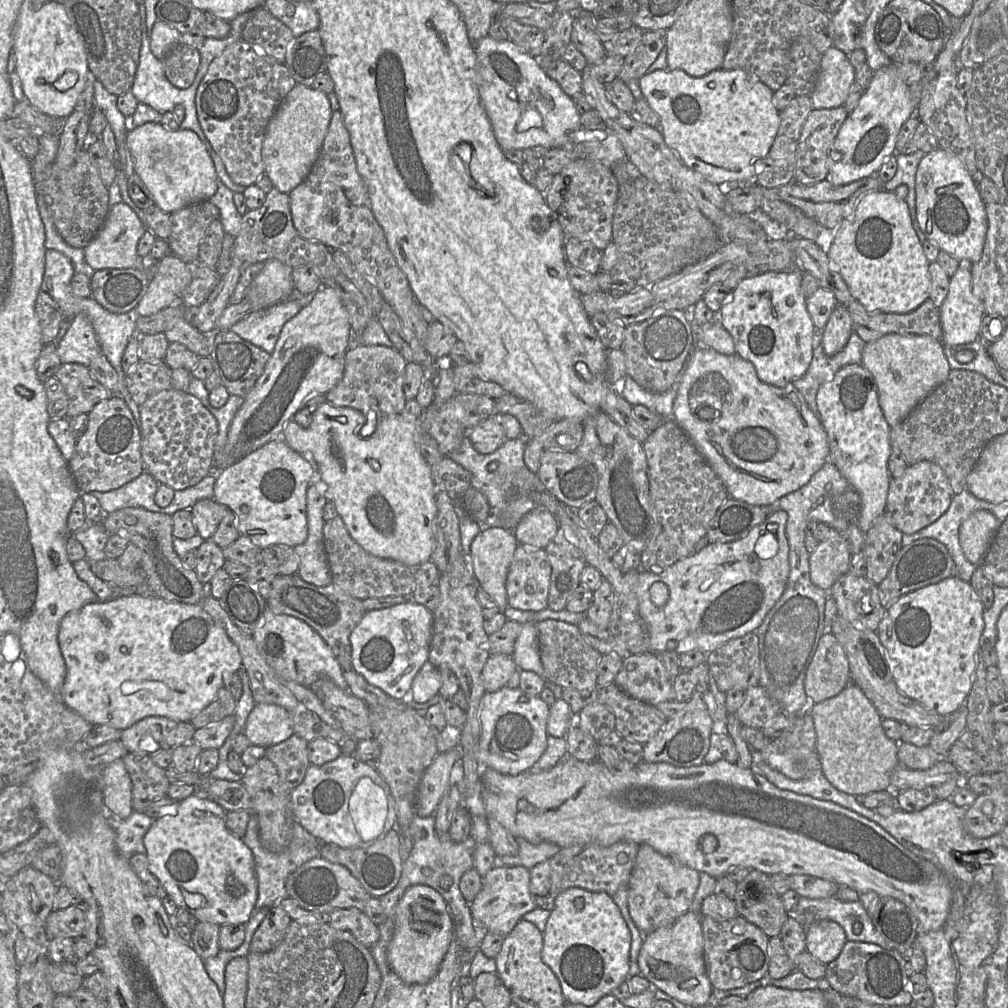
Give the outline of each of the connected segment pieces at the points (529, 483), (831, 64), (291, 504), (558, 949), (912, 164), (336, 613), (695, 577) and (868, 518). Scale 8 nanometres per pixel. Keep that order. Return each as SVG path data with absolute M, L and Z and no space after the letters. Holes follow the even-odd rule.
M466 435L459 448L446 456L471 473L472 486L479 489L486 496L489 504L487 519L483 524L478 524L466 514L460 503L456 502L462 550L466 556L470 556L471 544L481 530L490 527L503 527L513 531L521 518L536 507L536 504L530 498L530 494L546 490L537 473L530 471L524 463L524 450L527 440L529 439L526 439L525 436L507 439L494 452L481 454L474 449Z
M835 46L822 54L815 87L809 96L815 109L843 106L855 82L854 66L848 56Z
M281 438L267 442L241 460L218 473L214 485L215 501L228 507L237 517L237 530L249 537L260 549L273 545L294 547L304 543L308 536L307 489L314 475L311 464L291 449Z
M572 887L561 892L543 931L542 959L557 976L567 1003L595 1005L629 978L631 932L606 892Z
M917 150L908 155L897 154L897 171L891 180L883 184L883 189L893 192L899 185L906 185L908 187L908 195L905 200L909 207L913 228L921 243L923 243L927 237L922 232L916 217L915 181L918 165L924 155L925 153L921 150Z
M295 573L276 576L266 603L276 614L290 615L307 623L327 643L341 668L344 671L353 669L350 634L366 613L362 600L345 593L334 583L316 586Z
M778 509L769 514L764 522L751 529L747 536L745 536L742 539L727 543L710 543L706 547L704 547L700 552L693 553L677 561L676 563L664 569L660 573L653 573L646 570L640 570L636 586L636 596L638 599L639 614L643 620L643 623L649 635L650 651L654 653L662 653L664 651L675 651L678 655L680 655L686 652L690 652L692 650L699 650L705 654L708 654L709 652L717 649L719 646L731 639L742 637L749 632L754 632L761 625L766 614L780 599L788 582L790 566L789 544L786 536L787 519L788 515L786 511ZM752 560L757 560L759 562L760 568L758 572L753 572L751 570L750 565ZM655 582L663 582L669 588L669 599L667 603L661 607L656 606L650 599L650 587Z
M850 364L837 371L834 378L820 386L816 396L819 419L829 441L829 461L859 491L862 508L858 519L859 528L866 533L874 520L885 513L890 475L888 460L891 454L890 427L878 402L878 391L872 374L862 364Z

